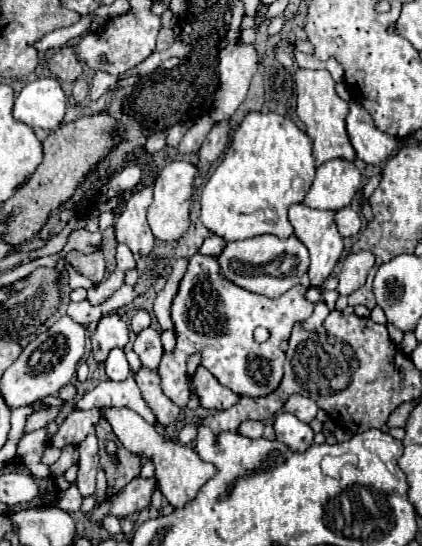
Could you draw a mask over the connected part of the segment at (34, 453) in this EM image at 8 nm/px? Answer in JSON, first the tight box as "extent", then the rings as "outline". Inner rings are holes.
{"extent":[16,428,52,478],"outline":[[[40,428],[40,430],[34,430],[34,432],[26,434],[22,438],[22,442],[18,444],[16,458],[20,458],[28,466],[28,470],[32,472],[34,478],[48,478],[48,476],[52,476],[50,468],[42,462],[42,454],[44,454],[46,446],[48,446],[46,428]]]}

